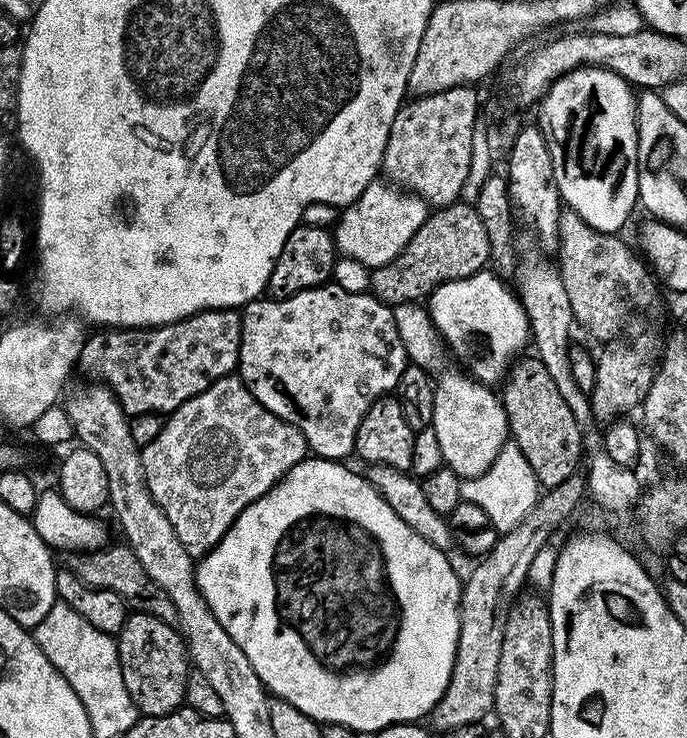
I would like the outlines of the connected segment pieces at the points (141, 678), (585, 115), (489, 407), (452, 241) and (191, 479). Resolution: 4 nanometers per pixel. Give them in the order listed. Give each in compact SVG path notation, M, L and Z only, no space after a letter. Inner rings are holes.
M132 612L115 637L122 682L130 690L137 713L165 716L184 704L186 682L190 671L188 645L175 627L145 612Z
M599 66L573 68L558 77L554 84L555 87L545 92L538 101L541 120L538 127L544 133L550 158L554 162L554 178L558 182L561 201L599 232L619 233L632 207L635 209L638 204L637 93L623 76Z
M467 371L444 372L434 380L436 393L434 394L434 414L432 415L432 429L438 436L438 447L442 450L442 458L450 470L454 470L462 478L480 476L498 458L506 441L509 439L508 419L504 409L503 399L491 392L487 383L473 378Z
M457 202L433 211L418 226L414 238L388 264L371 269L371 295L389 306L420 302L439 284L451 280L465 280L485 271L489 263L490 240L482 218L471 203Z
M229 374L214 381L196 396L191 396L171 412L161 423L160 432L154 440L140 448L140 469L144 475L144 485L148 487L148 493L152 495L162 514L166 514L168 510L159 500L170 504L178 500L178 510L174 510L176 516L239 516L244 507L263 496L289 469L305 459L309 452L307 440L293 424L286 423L266 410L266 406L262 406L262 402L258 402L258 398L250 394L239 375ZM202 434L210 436L207 452L202 452Z

